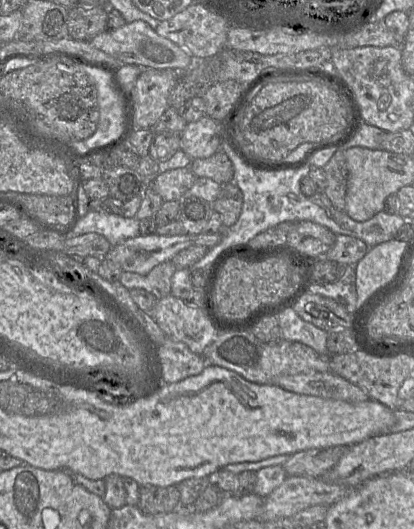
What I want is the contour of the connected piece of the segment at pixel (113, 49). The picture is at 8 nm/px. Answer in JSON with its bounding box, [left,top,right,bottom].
[89,21,195,72]

